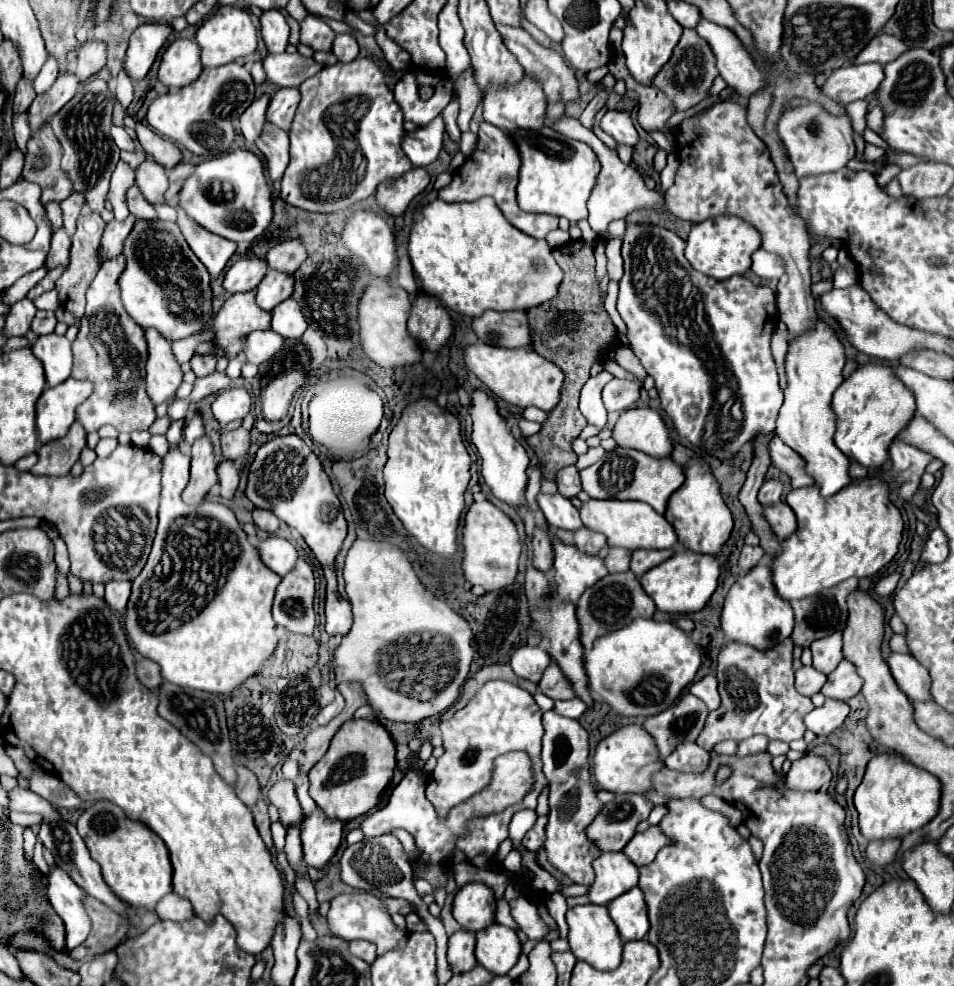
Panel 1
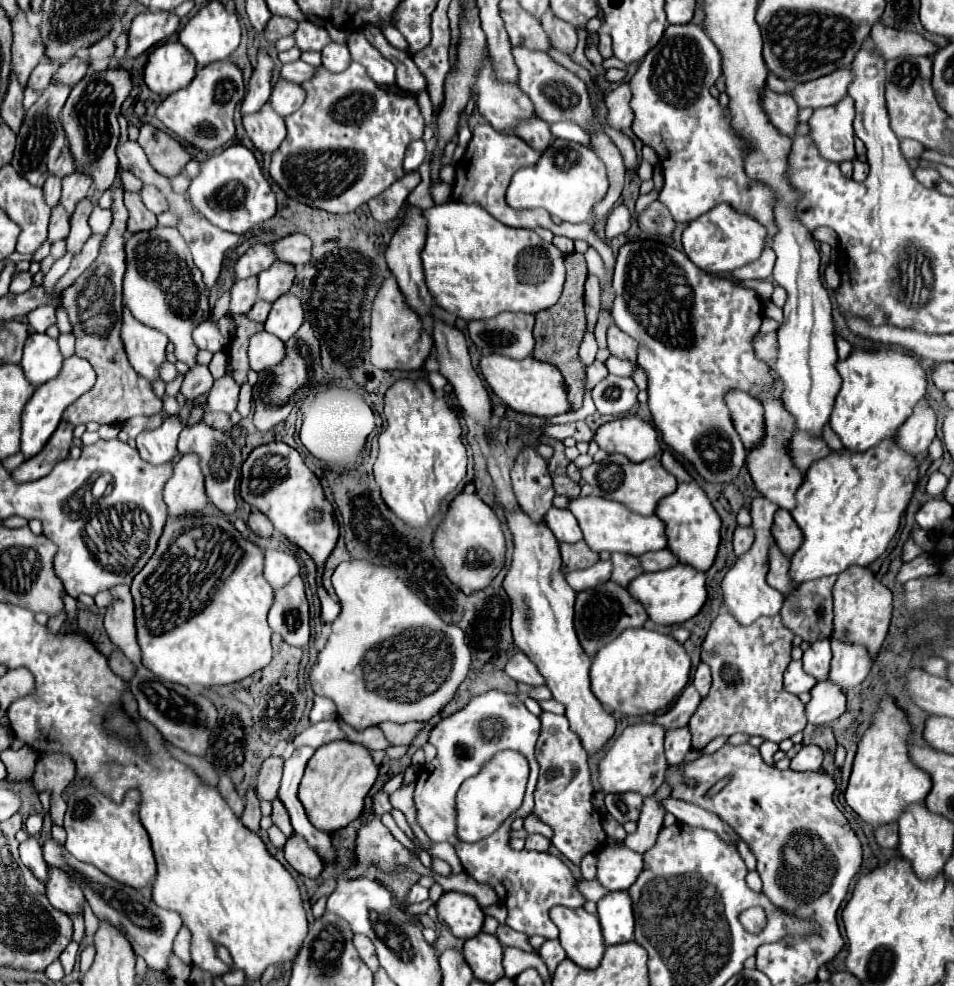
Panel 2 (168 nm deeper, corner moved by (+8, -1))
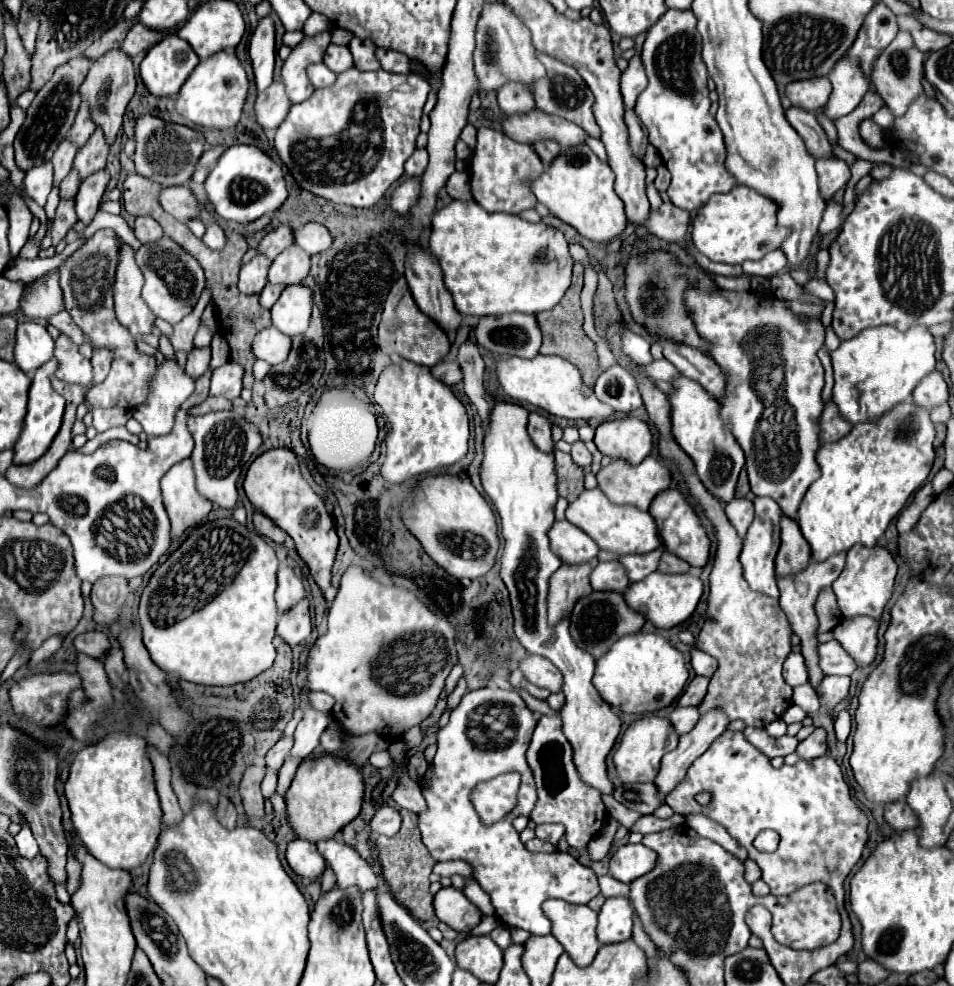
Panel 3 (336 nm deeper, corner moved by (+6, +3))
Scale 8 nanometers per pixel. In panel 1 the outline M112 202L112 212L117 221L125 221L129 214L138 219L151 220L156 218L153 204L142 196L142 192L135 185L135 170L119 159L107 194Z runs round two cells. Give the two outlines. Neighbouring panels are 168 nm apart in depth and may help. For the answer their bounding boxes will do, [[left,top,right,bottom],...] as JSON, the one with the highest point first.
[[107,159,135,221],[125,185,156,220]]

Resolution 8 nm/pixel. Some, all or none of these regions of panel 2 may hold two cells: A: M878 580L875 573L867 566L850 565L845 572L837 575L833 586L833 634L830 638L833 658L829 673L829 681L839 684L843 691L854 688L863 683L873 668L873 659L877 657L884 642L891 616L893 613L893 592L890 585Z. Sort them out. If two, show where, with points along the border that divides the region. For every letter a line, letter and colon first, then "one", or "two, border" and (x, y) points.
A: two, border (831, 637), (861, 643), (874, 657)

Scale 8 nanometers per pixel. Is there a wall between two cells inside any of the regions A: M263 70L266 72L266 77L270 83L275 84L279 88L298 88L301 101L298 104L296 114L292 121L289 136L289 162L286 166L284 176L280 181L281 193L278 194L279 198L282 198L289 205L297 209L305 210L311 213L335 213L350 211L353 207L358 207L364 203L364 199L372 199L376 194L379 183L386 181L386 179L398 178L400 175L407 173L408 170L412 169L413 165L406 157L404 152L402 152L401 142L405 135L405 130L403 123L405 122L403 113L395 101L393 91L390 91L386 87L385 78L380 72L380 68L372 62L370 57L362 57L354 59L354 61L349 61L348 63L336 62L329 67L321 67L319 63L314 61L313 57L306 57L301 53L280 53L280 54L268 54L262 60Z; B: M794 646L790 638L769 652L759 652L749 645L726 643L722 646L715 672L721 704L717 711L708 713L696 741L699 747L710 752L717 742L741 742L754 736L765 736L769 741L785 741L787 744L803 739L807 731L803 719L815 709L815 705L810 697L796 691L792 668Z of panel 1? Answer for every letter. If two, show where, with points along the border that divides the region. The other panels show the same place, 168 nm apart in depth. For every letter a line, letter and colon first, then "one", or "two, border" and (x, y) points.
A: two, border (322, 68), (308, 76), (296, 87)
B: one

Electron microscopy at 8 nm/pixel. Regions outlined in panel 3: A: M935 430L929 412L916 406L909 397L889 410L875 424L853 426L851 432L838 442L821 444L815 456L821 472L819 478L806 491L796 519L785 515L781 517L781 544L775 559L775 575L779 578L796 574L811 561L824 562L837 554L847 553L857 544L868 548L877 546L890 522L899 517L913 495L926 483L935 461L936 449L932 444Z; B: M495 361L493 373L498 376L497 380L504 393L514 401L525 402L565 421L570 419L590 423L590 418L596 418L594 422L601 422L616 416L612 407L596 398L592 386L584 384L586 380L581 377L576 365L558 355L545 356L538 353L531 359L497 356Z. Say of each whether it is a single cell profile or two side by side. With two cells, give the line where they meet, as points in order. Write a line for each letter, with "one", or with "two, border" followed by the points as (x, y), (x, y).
A: two, border (796, 519), (800, 532), (809, 545), (811, 560)
B: one

